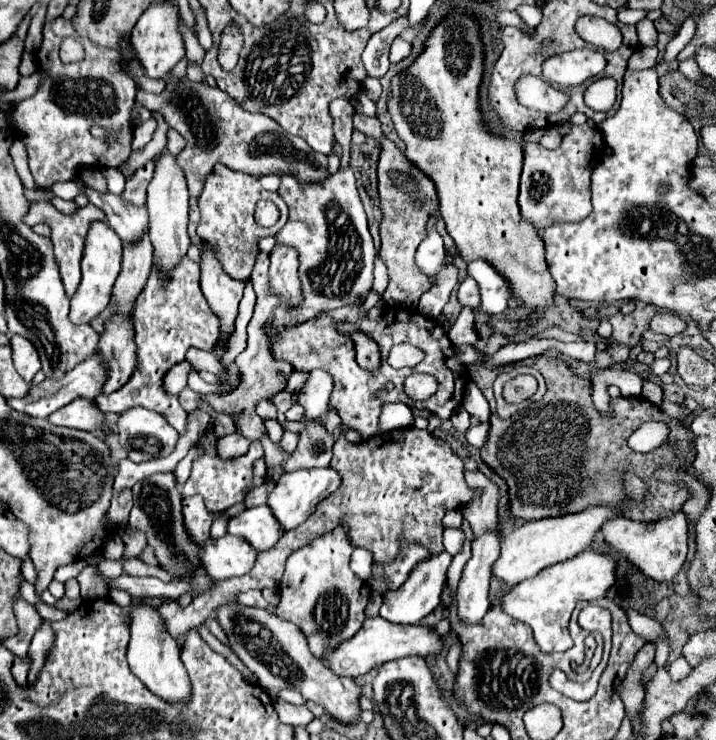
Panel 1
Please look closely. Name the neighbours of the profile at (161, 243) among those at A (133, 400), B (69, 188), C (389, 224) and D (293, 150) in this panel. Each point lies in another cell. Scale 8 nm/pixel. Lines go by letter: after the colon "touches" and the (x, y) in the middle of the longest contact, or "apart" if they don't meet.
A: touches (170, 269)
B: apart
C: apart
D: touches (184, 174)

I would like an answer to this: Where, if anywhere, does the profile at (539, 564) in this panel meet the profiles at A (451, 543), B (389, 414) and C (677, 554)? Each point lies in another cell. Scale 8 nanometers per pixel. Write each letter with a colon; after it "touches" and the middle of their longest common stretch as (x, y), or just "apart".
A: apart
B: apart
C: touches (607, 519)

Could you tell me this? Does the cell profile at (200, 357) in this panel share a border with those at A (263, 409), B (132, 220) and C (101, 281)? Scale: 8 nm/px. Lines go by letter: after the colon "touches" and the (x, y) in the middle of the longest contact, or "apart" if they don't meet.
A: apart
B: apart
C: apart

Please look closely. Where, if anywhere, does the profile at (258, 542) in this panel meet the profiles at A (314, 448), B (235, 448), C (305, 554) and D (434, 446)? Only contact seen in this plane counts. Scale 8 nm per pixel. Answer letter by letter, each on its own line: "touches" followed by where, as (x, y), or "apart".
A: apart
B: apart
C: apart
D: touches (273, 544)

